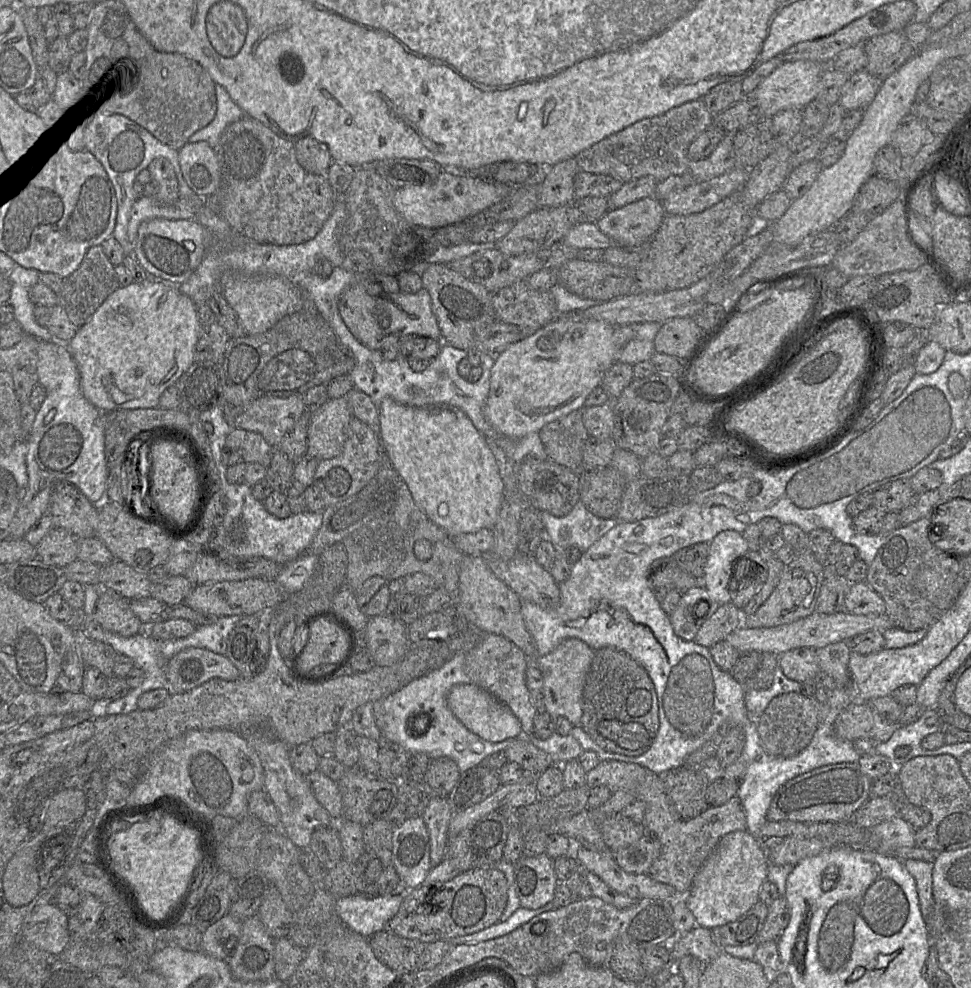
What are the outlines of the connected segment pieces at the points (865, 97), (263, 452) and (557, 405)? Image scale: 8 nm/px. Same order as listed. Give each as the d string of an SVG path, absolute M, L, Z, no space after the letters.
M862 69L849 76L838 104L845 110L864 110L876 96L881 80Z
M232 428L225 440L225 446L236 450L245 463L258 463L268 467L274 448L258 433Z
M556 317L534 334L510 345L504 352L495 356L495 364L491 370L491 383L488 398L484 407L484 415L489 424L502 436L511 439L520 439L531 432L539 432L546 424L568 415L574 410L582 410L589 394L598 386L601 386L606 372L618 361L618 348L613 341L616 326L598 320L584 320L578 318Z

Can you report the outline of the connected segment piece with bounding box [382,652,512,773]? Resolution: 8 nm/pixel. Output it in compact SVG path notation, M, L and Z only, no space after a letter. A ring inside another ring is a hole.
M457 652L440 668L411 681L383 699L385 715L382 736L399 744L409 753L425 753L431 759L450 758L457 764L461 773L480 765L487 756L504 751L512 740L484 740L467 729L448 707L447 696L450 689L457 684L471 683L465 671L465 658L466 652ZM421 713L428 715L416 718Z

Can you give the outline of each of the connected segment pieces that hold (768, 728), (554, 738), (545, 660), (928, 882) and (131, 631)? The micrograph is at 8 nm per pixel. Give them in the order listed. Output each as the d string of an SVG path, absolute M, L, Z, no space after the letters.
M789 692L774 697L757 721L757 732L762 749L771 756L789 758L799 754L811 742L823 720L823 704L815 698Z
M555 731L548 739L539 739L534 734L521 736L526 736L537 748L548 753L554 765L577 759L583 752L580 743L571 734L562 736Z
M568 638L549 654L531 661L541 671L544 680L544 703L552 718L567 718L573 726L580 725L582 694L586 674L594 658L594 650L578 638Z
M907 859L903 861L903 864L915 880L921 914L926 923L927 916L935 902L932 894L933 863Z
M102 587L93 613L104 630L121 636L132 636L143 630L143 623L133 613L129 600L113 590Z

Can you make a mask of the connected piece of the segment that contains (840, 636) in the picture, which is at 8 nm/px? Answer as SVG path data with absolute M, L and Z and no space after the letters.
M815 611L793 623L772 628L747 628L741 625L731 632L725 640L741 654L757 651L781 655L798 648L818 649L833 643L848 642L853 637L870 630L883 632L891 628L895 627L892 626L892 622L886 615L856 615L845 611L826 615Z

